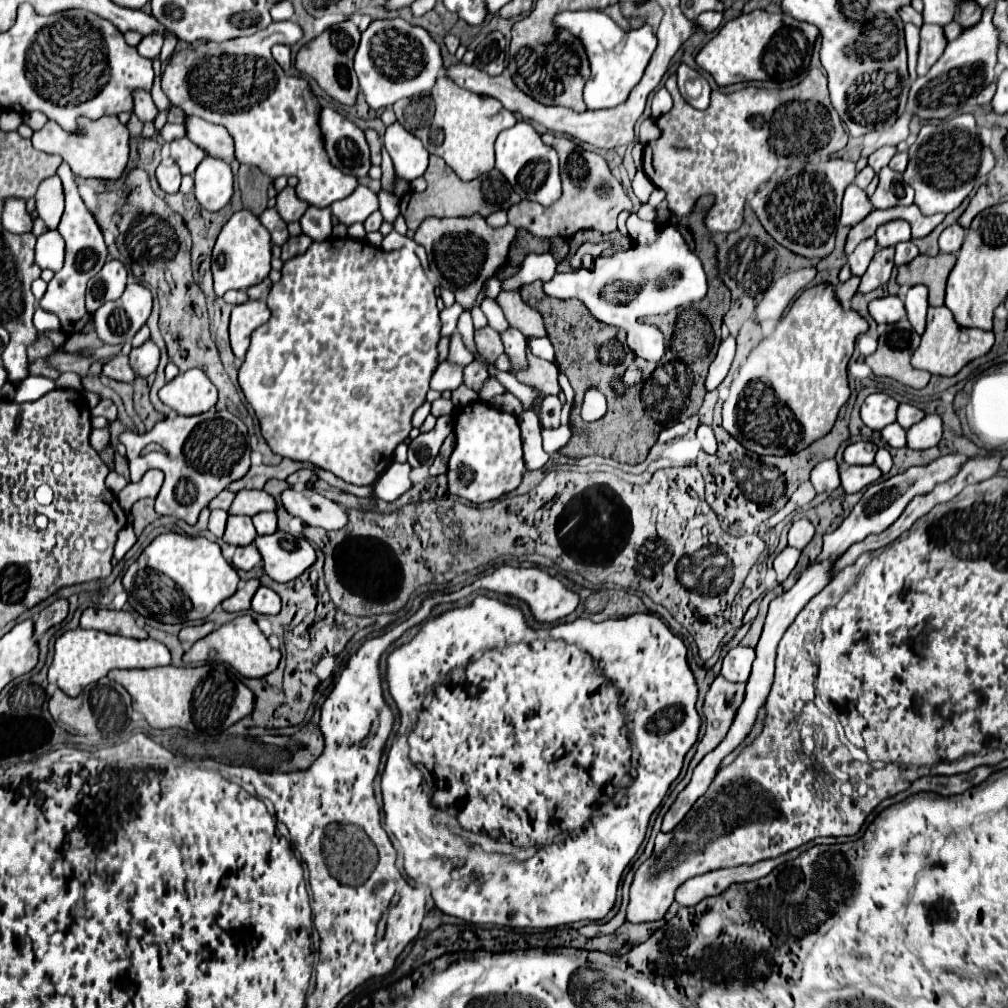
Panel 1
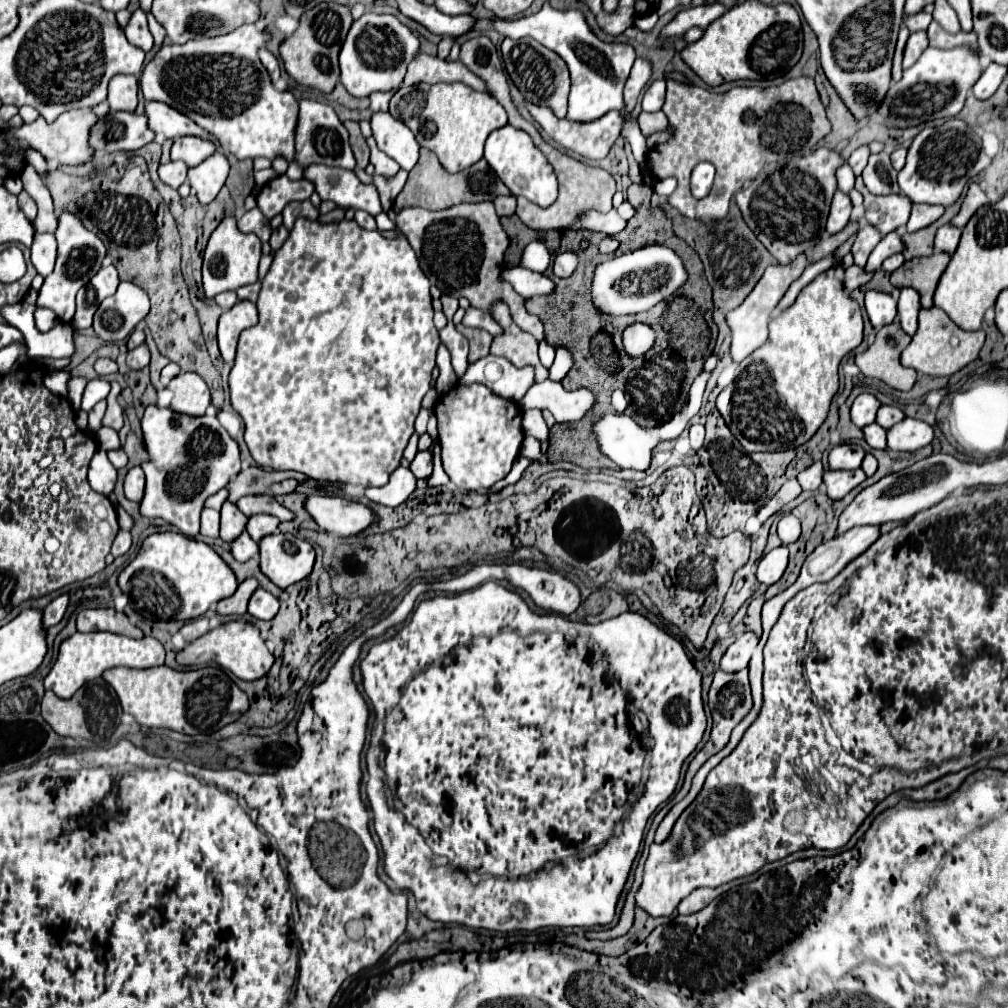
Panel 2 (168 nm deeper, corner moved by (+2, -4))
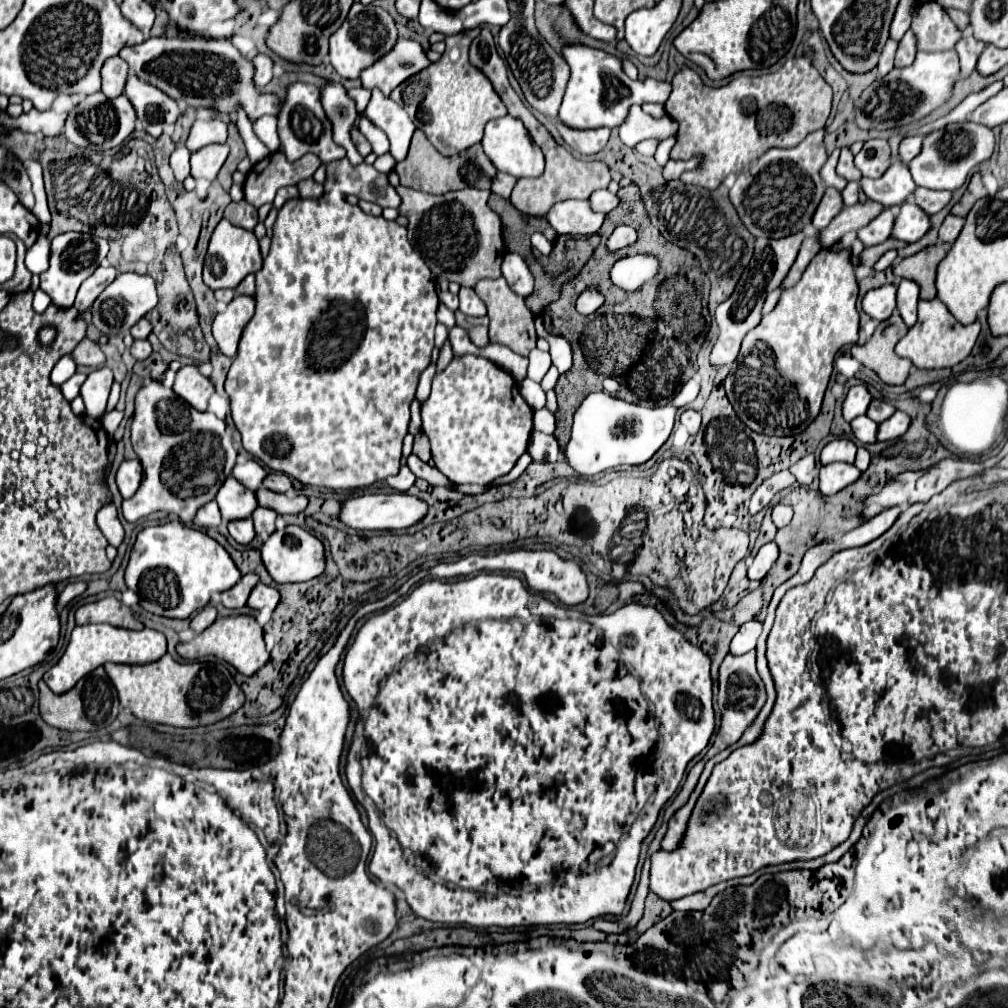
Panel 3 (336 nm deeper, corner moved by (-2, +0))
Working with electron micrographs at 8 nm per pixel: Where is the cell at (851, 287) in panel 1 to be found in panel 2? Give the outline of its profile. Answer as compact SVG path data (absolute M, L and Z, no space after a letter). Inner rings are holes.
M852 264L852 266L846 270L846 276L844 276L844 288L846 288L846 292L850 294L854 288L860 288L860 286L866 284L870 278L872 278L872 272L868 274L864 268Z

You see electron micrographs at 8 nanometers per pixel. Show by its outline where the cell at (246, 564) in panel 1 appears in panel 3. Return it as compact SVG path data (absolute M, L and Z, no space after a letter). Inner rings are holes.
M252 518L230 522L230 524L228 524L228 532L230 532L230 536L232 536L238 544L242 544L242 546L248 546L248 544L254 540L254 536L256 536L254 526L252 526Z

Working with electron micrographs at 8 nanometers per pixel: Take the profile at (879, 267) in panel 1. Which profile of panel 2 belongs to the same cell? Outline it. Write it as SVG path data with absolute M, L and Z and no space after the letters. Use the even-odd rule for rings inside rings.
M894 230L894 232L886 234L886 236L880 240L880 244L872 250L872 254L870 254L870 258L868 258L868 264L866 264L866 270L876 272L888 256L892 256L892 254L896 254L896 252L902 252L904 248L906 248L906 244L902 242L900 230Z

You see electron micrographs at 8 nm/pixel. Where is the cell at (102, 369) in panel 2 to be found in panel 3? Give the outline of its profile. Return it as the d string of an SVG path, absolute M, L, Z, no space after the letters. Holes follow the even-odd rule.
M84 338L84 340L76 346L76 350L72 352L72 358L74 358L76 364L94 366L94 368L98 368L98 366L102 366L102 364L106 362L104 352L102 352L100 346L98 346L96 342L92 342L90 338Z

